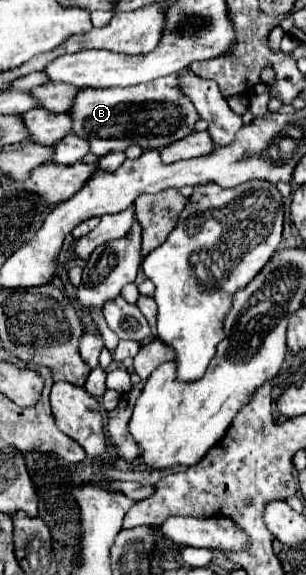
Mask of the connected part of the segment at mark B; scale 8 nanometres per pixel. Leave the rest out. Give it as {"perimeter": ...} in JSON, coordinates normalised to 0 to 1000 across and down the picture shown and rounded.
{"perimeter":[[[546,130],[493,144],[461,144],[448,151],[350,151],[350,155],[265,155],[239,200],[239,231],[284,242],[297,266],[343,270],[356,263],[408,263],[428,252],[487,259],[533,259],[552,249],[631,231],[650,210],[644,190],[624,172],[598,165],[578,130]]]}

